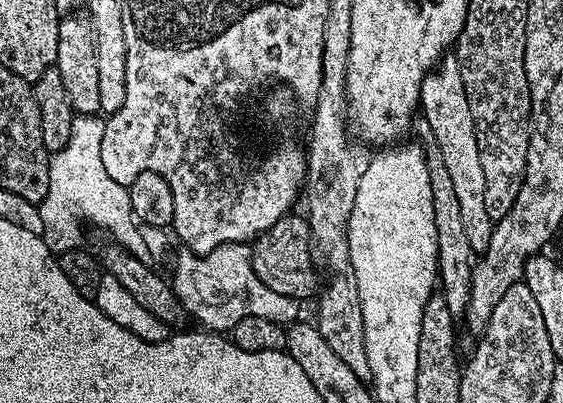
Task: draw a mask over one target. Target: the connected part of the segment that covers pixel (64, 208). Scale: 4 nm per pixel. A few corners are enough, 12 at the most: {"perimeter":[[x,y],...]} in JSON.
{"perimeter":[[77,115],[39,203],[61,249],[90,224],[149,263],[129,187],[102,155],[105,121]]}

